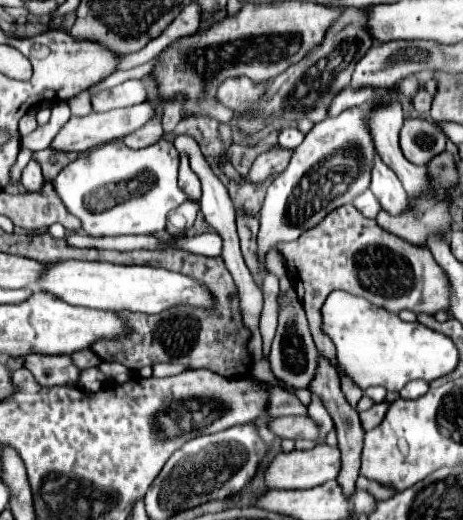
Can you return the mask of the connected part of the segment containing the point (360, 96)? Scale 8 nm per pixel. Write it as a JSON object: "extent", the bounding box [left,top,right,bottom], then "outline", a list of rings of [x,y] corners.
{"extent":[329,87,383,117],"outline":[[[345,87],[335,99],[333,99],[333,103],[331,103],[331,109],[329,109],[329,117],[335,117],[335,115],[339,115],[341,111],[345,111],[345,109],[349,109],[349,107],[355,107],[355,105],[361,105],[361,103],[365,103],[367,99],[371,99],[371,97],[375,97],[375,95],[379,95],[383,89],[371,89],[371,87],[367,87],[367,89],[351,89],[351,87]]]}

